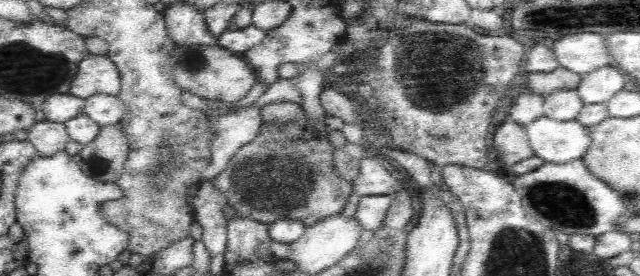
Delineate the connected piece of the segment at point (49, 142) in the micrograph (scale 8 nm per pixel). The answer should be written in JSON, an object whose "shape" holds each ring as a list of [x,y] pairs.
{"shape":[[[36,121],[27,132],[35,151],[42,156],[64,151],[68,141],[71,141],[63,123]]]}

